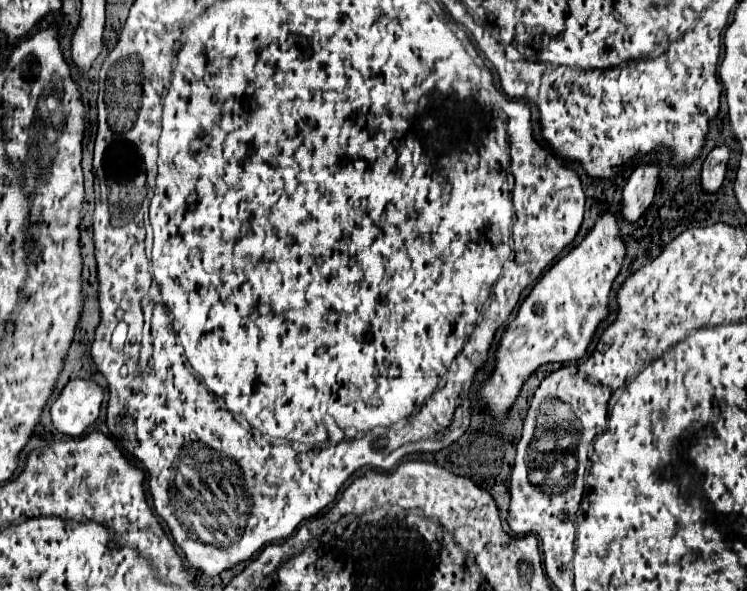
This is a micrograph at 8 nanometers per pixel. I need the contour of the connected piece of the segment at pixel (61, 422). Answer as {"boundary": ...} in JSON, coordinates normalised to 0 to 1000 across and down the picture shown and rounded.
{"boundary":[[[96,641],[70,682],[72,723],[94,739],[107,739],[134,702],[139,662],[120,641]]]}

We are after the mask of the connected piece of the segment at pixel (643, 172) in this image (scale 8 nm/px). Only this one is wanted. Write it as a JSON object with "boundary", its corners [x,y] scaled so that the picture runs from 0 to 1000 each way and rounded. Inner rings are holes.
{"boundary":[[[857,279],[843,296],[830,343],[830,364],[841,377],[851,377],[865,350],[876,337],[876,323],[881,313],[881,283],[878,279]]]}

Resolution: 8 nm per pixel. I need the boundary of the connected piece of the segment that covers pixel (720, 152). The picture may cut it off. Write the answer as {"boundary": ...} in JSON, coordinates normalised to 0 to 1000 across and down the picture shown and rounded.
{"boundary":[[[972,245],[956,249],[940,279],[940,320],[945,327],[959,327],[967,316],[969,296],[972,296],[972,276],[975,276],[977,252]]]}

